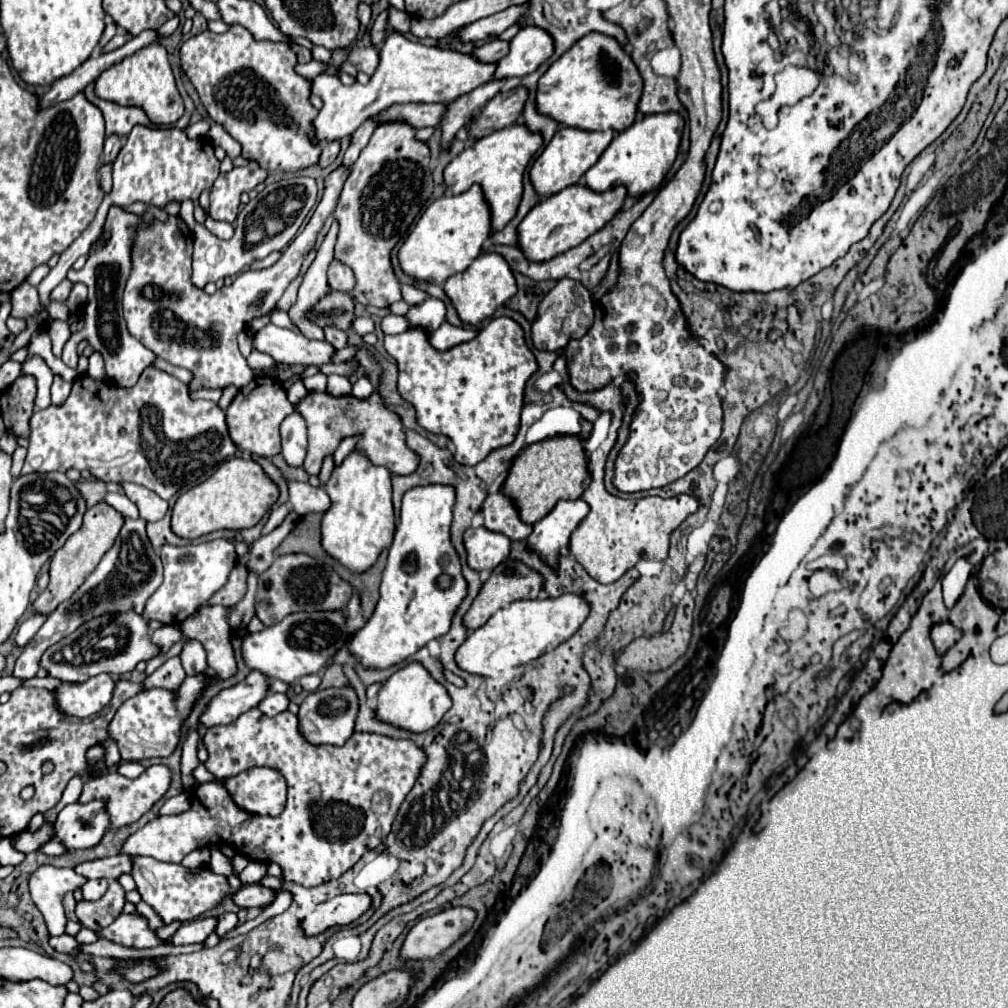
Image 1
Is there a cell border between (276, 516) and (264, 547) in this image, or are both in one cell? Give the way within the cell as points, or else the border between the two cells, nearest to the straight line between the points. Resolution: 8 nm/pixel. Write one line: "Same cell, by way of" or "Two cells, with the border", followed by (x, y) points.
Two cells, with the border (262, 535), (268, 535), (268, 533), (271, 533), (274, 529), (276, 529), (276, 527), (279, 527), (282, 524), (282, 521), (288, 516), (290, 509)

